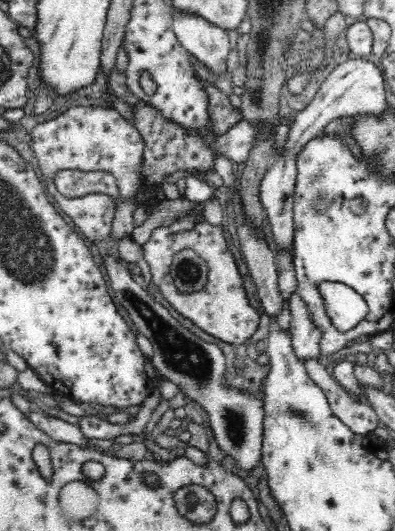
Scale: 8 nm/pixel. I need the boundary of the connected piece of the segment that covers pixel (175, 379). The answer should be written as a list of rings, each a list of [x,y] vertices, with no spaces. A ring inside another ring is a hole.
[[[105,249],[101,253],[103,267],[109,277],[109,287],[114,299],[128,311],[138,333],[146,336],[153,346],[152,362],[160,377],[177,384],[179,391],[197,402],[207,412],[215,444],[230,456],[244,471],[250,472],[262,459],[263,401],[245,390],[233,388],[225,383],[225,355],[215,343],[204,341],[189,329],[179,324],[169,311],[155,301],[147,290],[131,277],[127,262],[115,251]]]

